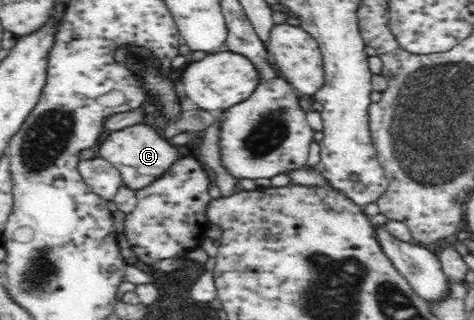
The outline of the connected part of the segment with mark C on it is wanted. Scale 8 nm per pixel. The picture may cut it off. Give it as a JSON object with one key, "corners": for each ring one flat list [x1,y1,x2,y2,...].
{"corners":[[146,122,106,134,103,142,99,142,99,144,101,146,96,148,96,151,119,170,123,185,135,192,145,190,157,182,179,161,177,148,171,146,167,140,163,140,157,134,157,130,153,130]]}

